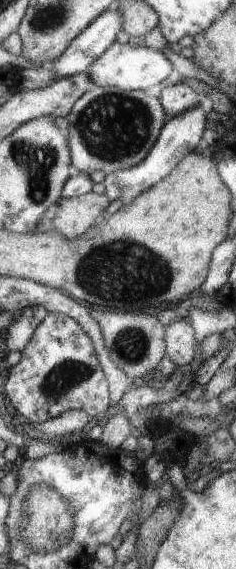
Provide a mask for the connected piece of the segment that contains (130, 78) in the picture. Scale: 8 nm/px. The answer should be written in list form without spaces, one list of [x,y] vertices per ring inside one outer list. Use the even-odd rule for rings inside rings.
[[[115,42],[87,71],[88,76],[97,86],[121,88],[127,91],[148,90],[152,86],[163,85],[167,76],[174,70],[170,58],[160,49],[151,47],[130,46]]]

